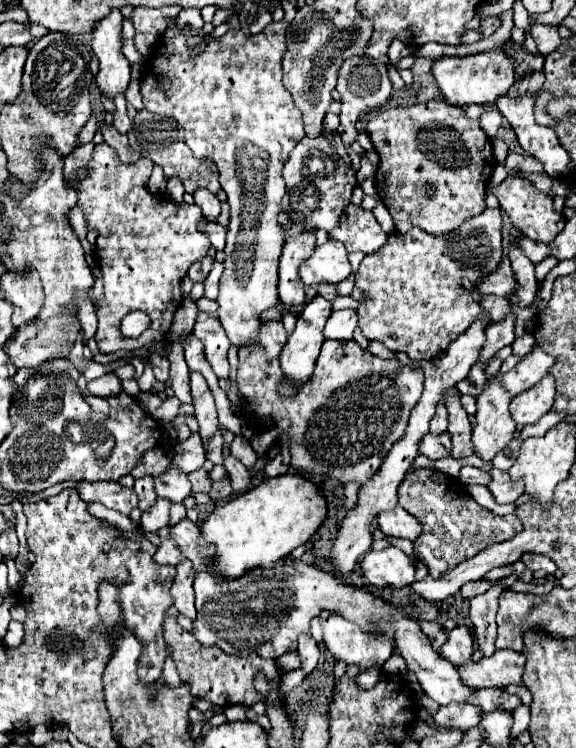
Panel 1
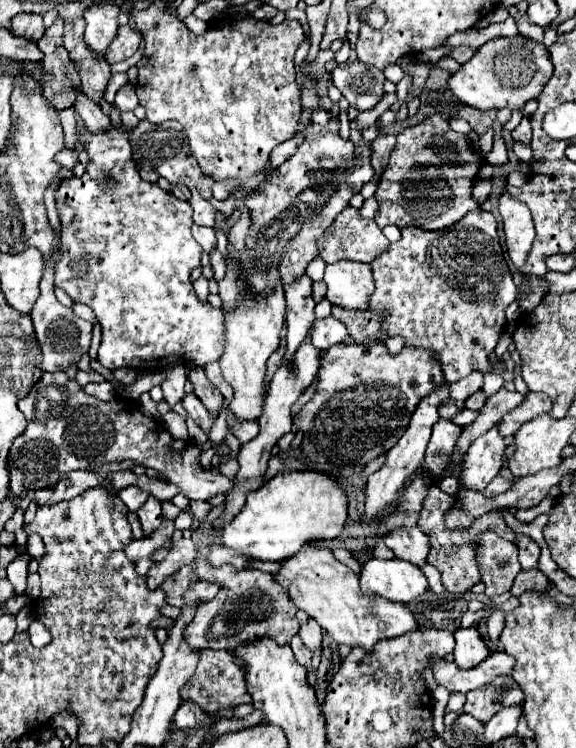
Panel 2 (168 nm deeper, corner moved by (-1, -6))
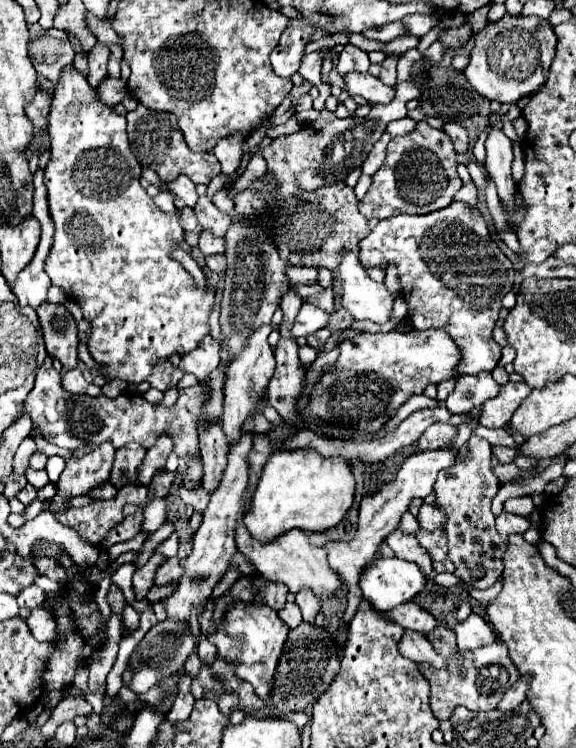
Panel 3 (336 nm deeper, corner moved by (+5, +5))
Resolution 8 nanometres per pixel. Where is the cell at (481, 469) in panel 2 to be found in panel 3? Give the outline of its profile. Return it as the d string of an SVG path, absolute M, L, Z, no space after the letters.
M471 436L469 438L469 454L471 458L467 462L455 462L451 468L441 470L437 476L437 482L433 486L435 492L435 504L445 512L445 532L447 532L447 546L449 546L449 558L455 564L455 576L469 584L469 586L493 586L503 572L503 554L505 554L505 540L495 530L495 516L491 512L491 500L499 490L499 480L491 470L491 444L483 438Z

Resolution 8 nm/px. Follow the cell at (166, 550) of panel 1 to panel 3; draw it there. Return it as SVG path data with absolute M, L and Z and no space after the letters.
M153 554L149 558L149 562L135 570L133 574L133 590L135 590L135 600L145 600L147 598L147 592L151 586L155 586L155 570L159 564L163 564L165 558L161 554Z

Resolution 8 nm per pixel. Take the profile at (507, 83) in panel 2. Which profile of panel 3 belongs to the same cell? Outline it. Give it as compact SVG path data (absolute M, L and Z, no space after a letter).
M505 14L499 22L487 24L475 38L471 62L465 68L469 84L487 100L501 104L513 104L523 96L535 94L547 80L549 66L555 56L557 36L549 20L537 16L509 16Z

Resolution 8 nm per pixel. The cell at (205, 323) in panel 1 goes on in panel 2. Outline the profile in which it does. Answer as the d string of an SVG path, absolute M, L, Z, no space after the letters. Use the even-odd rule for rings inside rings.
M113 127L113 131L109 131L107 135L91 135L89 131L83 131L81 141L85 141L85 149L89 153L89 165L83 173L83 177L79 179L63 179L57 191L57 209L59 209L59 217L61 217L61 245L63 245L63 257L57 263L55 269L55 285L61 287L73 301L77 303L85 303L93 309L97 321L101 323L103 329L103 339L101 339L101 347L99 347L99 357L97 361L107 367L107 369L119 369L119 367L133 367L137 371L153 371L157 369L165 369L171 363L177 361L193 361L197 367L205 367L207 363L213 363L219 359L219 355L223 353L223 309L215 309L209 303L201 303L193 291L193 285L189 281L189 273L201 265L201 245L191 237L191 225L193 225L193 209L187 201L181 201L177 197L173 197L171 193L159 189L157 183L149 183L143 181L139 177L137 165L133 163L131 157L131 145L129 145L129 137L123 129ZM81 255L89 255L89 271L85 277L75 279L73 271L69 267L69 263Z

